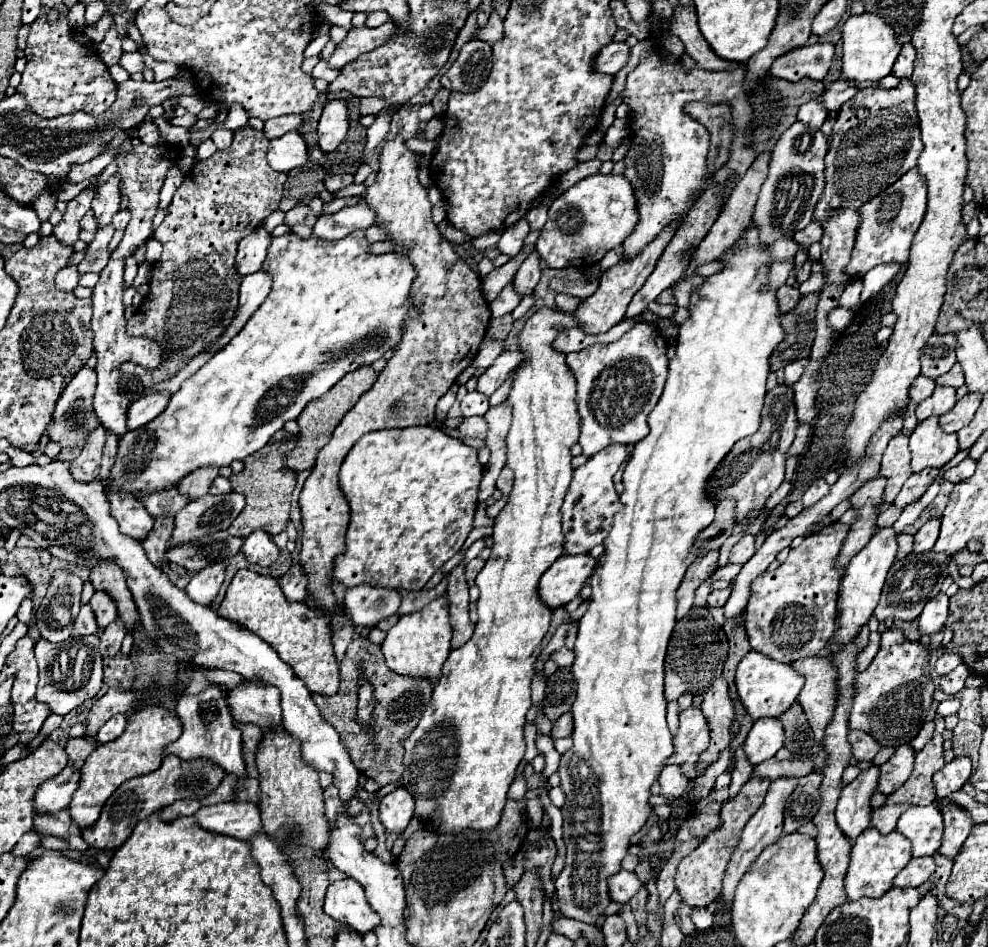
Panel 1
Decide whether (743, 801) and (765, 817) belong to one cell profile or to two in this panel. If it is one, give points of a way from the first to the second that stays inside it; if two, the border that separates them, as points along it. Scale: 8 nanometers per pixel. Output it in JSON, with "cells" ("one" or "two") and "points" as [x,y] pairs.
{"cells":"two","points":[[723,885],[732,852],[734,852],[738,842],[741,840],[745,825],[747,825],[749,819],[755,815],[763,804],[765,795],[772,782]]}

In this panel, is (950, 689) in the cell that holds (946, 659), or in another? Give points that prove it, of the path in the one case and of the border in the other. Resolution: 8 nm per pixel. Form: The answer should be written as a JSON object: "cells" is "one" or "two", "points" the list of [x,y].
{"cells":"two","points":[[940,677],[948,675],[949,673],[951,673],[951,671],[953,671],[953,669],[956,669],[961,663],[964,662]]}

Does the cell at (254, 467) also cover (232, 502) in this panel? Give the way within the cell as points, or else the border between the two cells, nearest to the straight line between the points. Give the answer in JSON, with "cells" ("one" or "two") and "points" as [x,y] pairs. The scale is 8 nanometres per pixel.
{"cells":"two","points":[[228,530],[246,505],[246,497],[242,493],[237,493],[230,489]]}

